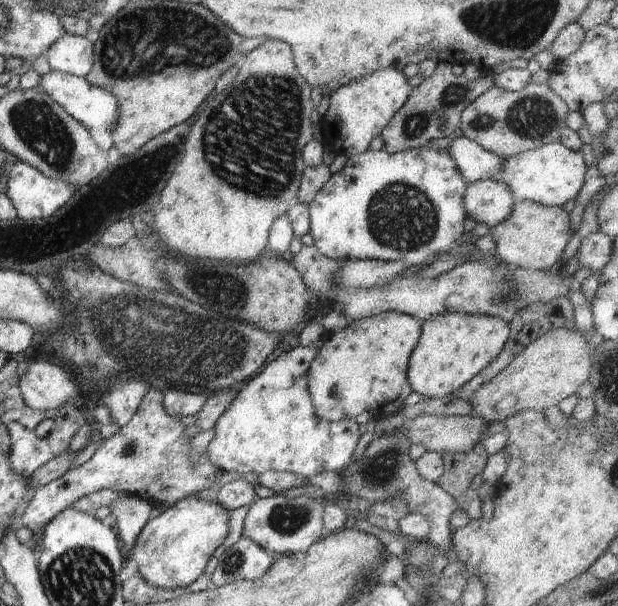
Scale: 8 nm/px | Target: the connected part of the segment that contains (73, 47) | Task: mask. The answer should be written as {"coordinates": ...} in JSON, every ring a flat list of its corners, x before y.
{"coordinates":[[66,33,47,50,47,60,55,71,86,79,93,68,94,44,92,38]]}

